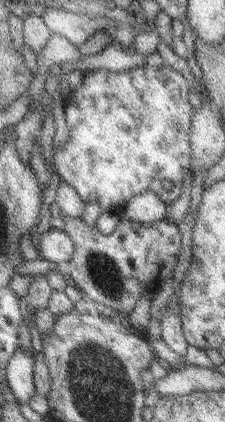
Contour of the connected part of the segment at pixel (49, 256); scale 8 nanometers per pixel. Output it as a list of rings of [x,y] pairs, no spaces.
[[[50,228],[39,237],[38,252],[41,259],[64,265],[70,260],[74,246],[69,235],[59,229]]]

